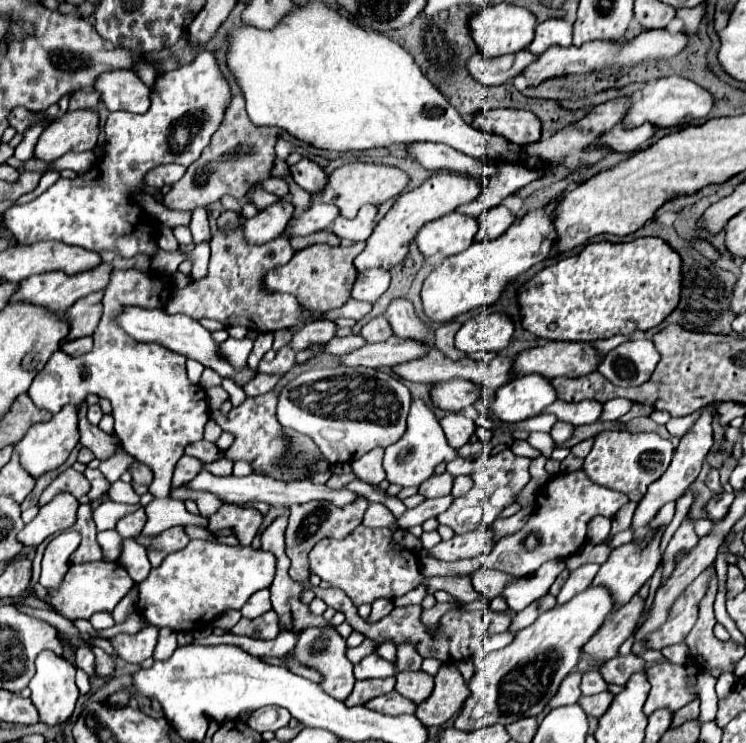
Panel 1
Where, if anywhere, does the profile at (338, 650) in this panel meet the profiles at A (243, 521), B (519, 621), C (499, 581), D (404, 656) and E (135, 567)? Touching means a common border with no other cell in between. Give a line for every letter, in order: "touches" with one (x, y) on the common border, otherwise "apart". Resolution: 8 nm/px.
A: apart
B: apart
C: apart
D: apart
E: apart

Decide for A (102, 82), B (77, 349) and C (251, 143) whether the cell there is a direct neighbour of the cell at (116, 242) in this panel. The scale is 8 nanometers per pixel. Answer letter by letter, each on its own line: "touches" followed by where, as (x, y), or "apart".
A: touches (136, 112)
B: apart
C: touches (215, 133)

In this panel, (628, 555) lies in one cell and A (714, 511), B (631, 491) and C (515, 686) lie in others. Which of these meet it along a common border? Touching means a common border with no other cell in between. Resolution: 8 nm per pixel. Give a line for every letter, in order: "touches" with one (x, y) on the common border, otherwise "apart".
A: apart
B: apart
C: touches (608, 591)

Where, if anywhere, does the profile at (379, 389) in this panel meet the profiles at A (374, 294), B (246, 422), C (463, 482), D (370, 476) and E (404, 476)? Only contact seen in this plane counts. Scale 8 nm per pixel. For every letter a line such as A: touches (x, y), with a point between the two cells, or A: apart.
A: apart
B: touches (276, 412)
C: apart
D: touches (368, 452)
E: touches (406, 426)

